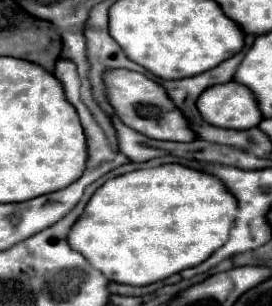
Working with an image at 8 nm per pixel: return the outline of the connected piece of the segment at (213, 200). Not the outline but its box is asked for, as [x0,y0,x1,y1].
[69,163,237,285]

